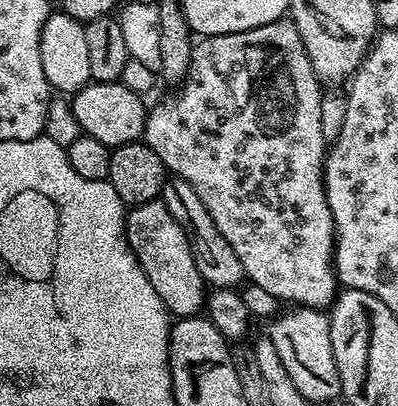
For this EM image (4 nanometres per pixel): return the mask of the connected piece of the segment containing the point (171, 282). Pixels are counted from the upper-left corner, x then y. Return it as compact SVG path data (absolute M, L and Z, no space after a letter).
M160 198L132 205L126 211L125 237L139 266L143 266L143 274L147 274L147 282L155 286L155 294L159 294L170 317L198 315L205 303L207 285L195 267L195 258L191 258L191 246L187 234L183 234L183 226L171 218Z

